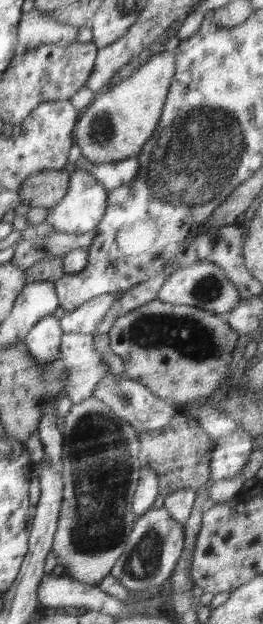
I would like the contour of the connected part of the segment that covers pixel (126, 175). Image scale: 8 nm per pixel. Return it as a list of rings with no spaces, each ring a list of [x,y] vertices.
[[[80,157],[76,162],[76,169],[86,169],[96,177],[96,181],[104,185],[109,191],[136,178],[140,170],[140,160],[130,157],[110,164],[93,164],[86,158]]]

